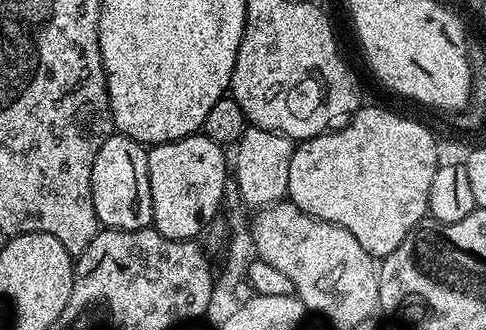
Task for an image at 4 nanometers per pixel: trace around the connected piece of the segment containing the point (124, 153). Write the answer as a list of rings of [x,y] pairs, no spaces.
[[[114,134],[103,142],[99,154],[95,154],[95,166],[91,166],[91,198],[95,202],[97,223],[102,229],[139,230],[153,223],[153,203],[147,162],[146,145],[131,138]]]

